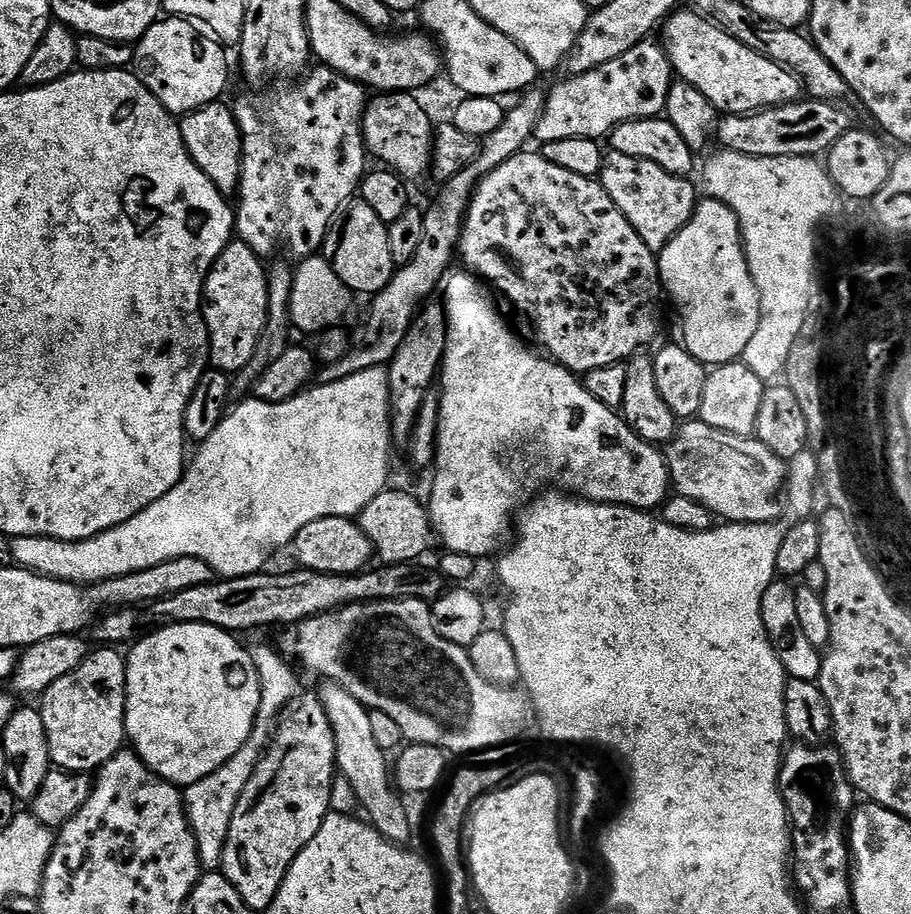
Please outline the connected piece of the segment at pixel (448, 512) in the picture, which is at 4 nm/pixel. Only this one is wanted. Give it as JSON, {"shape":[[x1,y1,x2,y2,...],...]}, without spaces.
{"shape":[[467,270,459,271,453,271,447,277,442,288,448,340,444,343,444,359,440,361,438,369,440,423,437,426,436,438,434,463,436,473,432,476,432,497,427,497,426,500,428,517,432,520,435,539,439,543,441,540,445,544,443,547,454,554,470,554,477,558,483,558,483,556,490,555,491,552,497,551,496,553,499,553,501,551,500,539,503,538,504,531,508,527,508,531,513,527,514,513,525,503,524,496,535,497,537,493,549,486,559,486,561,489,571,490,577,497,592,500,595,504,622,504,641,510,659,509,668,499,672,488,672,475,668,473,668,464,664,460,663,451,657,445,648,444,640,436,636,436,632,427,624,421,623,415,617,409,602,406,602,402,598,402,598,398,594,398,594,394,590,394,590,390,584,388,581,377,577,373,562,367,547,355,541,354,539,351,536,353,534,349,527,348,512,333,511,326,500,317,500,312,496,309,495,302,492,301,493,293,473,273]]}

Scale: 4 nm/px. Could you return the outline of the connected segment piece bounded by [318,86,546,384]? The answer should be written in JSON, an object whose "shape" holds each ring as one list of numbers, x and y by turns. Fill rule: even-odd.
{"shape":[[536,86,527,89,517,99,521,100,513,108,509,107,505,111,502,126,498,126,494,134,483,137,478,158,474,158,474,162,470,162,466,170,447,180,441,187,444,189,441,190,440,197,424,212,424,229,418,254,414,254,410,262,399,265,393,271,388,285,371,297,369,304,372,305,369,306,368,313,361,318,360,325,356,329,354,327,351,329,348,352,342,354,338,362,330,362,319,369,319,383,338,382,342,378,350,378,350,374,358,374,362,370,371,368,383,369,396,355,409,323,413,319,412,310,436,287,436,291,441,287,446,273,453,267,451,266,452,256,454,260,460,239,460,229,464,227,464,216,468,212,468,204,472,201,480,179,493,172,498,166,502,166,502,162,506,162,511,156,517,156,518,153,525,151,527,144,524,143,535,137,536,123,540,121,546,99,545,93,543,91,540,93,538,89,539,87]]}

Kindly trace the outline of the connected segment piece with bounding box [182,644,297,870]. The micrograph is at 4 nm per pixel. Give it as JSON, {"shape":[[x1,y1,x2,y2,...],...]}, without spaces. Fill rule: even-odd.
{"shape":[[264,644,251,649,252,660,256,663,260,675,260,705,256,715,256,725,253,726,250,738,242,746,242,750,238,750,238,754,234,754,230,762,218,766,214,774,206,774,206,778,187,785,182,792,184,812,188,816,188,825,192,828,200,851,200,863,208,870,221,867,226,838,230,834,230,818,238,806,238,798,242,798,242,790,246,790,246,782,250,782,252,771,256,769,256,764,266,747,270,725,285,711,286,706,297,699,296,676,291,668,293,665,277,649,276,652]]}

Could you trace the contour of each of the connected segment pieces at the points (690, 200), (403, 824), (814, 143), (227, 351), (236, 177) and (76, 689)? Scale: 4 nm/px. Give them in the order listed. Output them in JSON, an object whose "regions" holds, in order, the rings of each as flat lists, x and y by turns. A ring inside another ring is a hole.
{"regions":[[[609,151,598,179,606,194,610,194,614,206,622,210,626,222,634,226,638,238,657,254,679,234,682,226,690,222,698,203,698,188,695,183,691,184,691,179,670,174,662,170,662,166,654,166,654,162,630,158,630,154]],[[328,682,325,688,318,693,320,705,324,707,326,718,332,727,334,742,336,743,336,766,339,775,350,781,354,786,357,805,368,811,367,819,382,838,386,838,391,844,407,845,412,836,412,820,404,809,401,793,394,787,393,777,390,775,390,760,378,746,374,739,369,709,363,708,346,690,342,690,334,683]],[[801,98,794,104,779,104,777,108,763,108,760,112,751,112,741,116,725,115,715,125,714,136,717,141,720,139,719,147,721,149,737,152,738,154,746,154,747,156,757,156,758,158,811,156,820,158,827,153,828,149,834,146,834,142,838,142,838,138,842,134,846,134,853,127,851,114,840,107,844,106,827,100]],[[238,238,228,241,222,254,212,264,207,278,204,280,204,295,202,297,204,327,208,329,208,355,213,369,229,374,241,372,254,358,254,350,258,346,260,336,268,321,268,274,265,261,246,242]],[[224,102,209,104,197,112,187,113,179,121,180,133,184,139,186,150,190,158,218,186,218,190,225,194,232,194,239,189,240,171,242,170,242,154,244,153,244,140,240,137,240,127,236,121,236,113]],[[112,646,97,647,66,678,58,678,42,693,38,711,46,726,46,742,53,765,62,772,95,773,103,764,110,762,114,754,118,754,126,744,124,735,124,711,126,710,126,670,128,665,123,655,119,656]]]}

